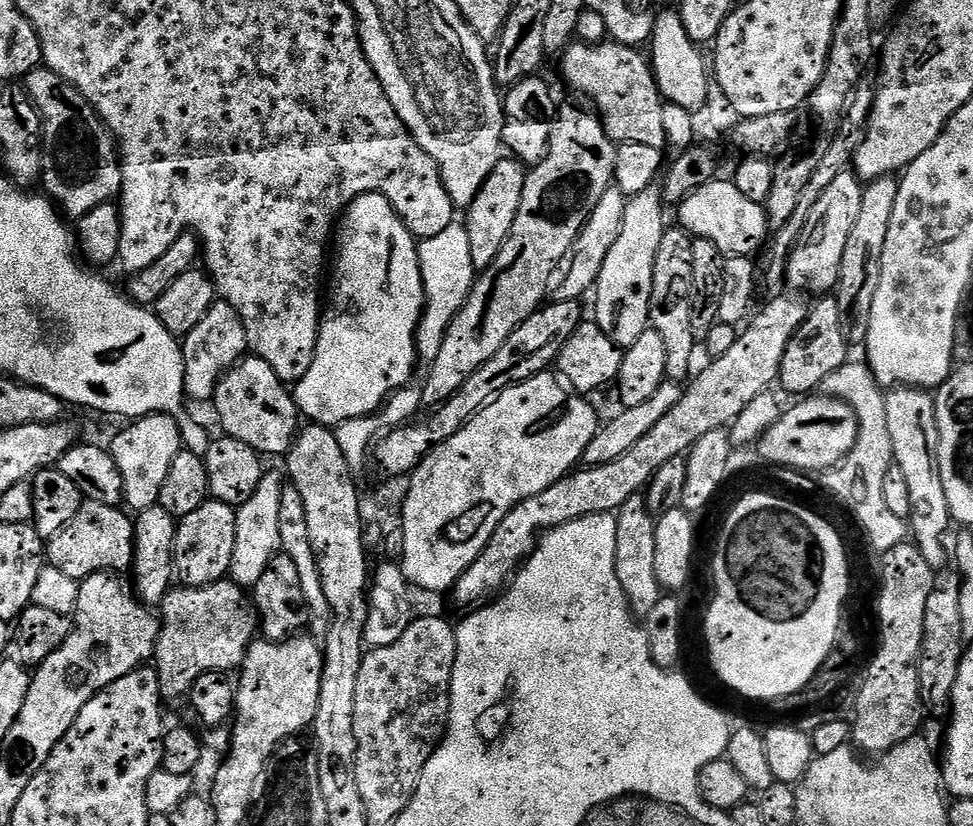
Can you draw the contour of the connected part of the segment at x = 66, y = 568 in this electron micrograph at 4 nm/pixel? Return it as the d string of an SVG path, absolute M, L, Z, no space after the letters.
M85 499L72 521L66 522L66 526L47 541L47 563L79 581L95 572L127 573L136 558L136 525L127 511L120 511L124 510L115 504Z

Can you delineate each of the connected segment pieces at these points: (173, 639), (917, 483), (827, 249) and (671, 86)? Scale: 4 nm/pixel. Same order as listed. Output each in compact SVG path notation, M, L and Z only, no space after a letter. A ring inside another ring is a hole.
M230 578L200 587L173 587L164 599L162 611L154 667L160 679L160 695L165 701L180 700L183 696L185 699L194 682L210 670L239 669L258 632L258 616L249 593Z
M896 386L884 397L886 406L886 426L890 430L890 442L892 443L892 455L895 467L900 468L904 477L908 479L908 508L912 512L910 516L910 532L914 537L914 543L926 554L926 562L934 570L940 570L944 563L949 563L950 552L944 549L944 531L948 524L953 523L952 510L946 498L946 486L940 477L940 469L934 459L934 449L938 446L938 418L936 417L936 397L931 391L919 386Z
M849 170L838 174L838 178L826 186L822 198L814 202L814 210L810 210L806 226L788 259L786 280L789 285L796 287L793 289L813 288L820 292L816 294L828 294L839 285L842 254L846 254L846 241L850 239L854 222L862 211L864 186L865 181L855 171Z
M663 9L656 19L655 29L650 41L650 62L653 75L659 86L661 97L674 105L680 105L689 110L696 110L705 105L710 84L710 72L706 70L706 58L703 51L696 45L685 28L684 20L677 11Z

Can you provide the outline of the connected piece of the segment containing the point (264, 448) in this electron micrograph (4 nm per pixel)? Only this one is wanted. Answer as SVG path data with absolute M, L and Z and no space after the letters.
M249 354L239 364L235 364L216 387L214 403L221 419L219 427L235 440L246 442L255 452L265 457L283 457L292 449L292 442L296 439L296 433L302 424L302 413L296 407L296 398L290 391L289 385L278 378L270 362L266 362L262 357Z

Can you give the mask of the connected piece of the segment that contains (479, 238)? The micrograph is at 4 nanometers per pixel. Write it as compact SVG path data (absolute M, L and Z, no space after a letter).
M502 158L496 163L496 169L486 178L482 190L474 198L474 202L466 210L466 227L470 234L472 261L477 269L489 268L498 258L510 230L514 226L514 218L518 218L518 206L522 206L522 190L526 190L529 169L515 158Z

